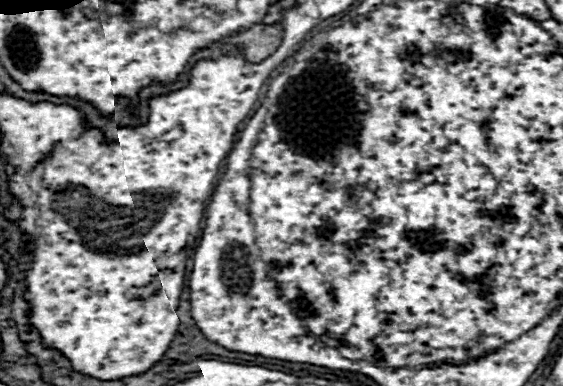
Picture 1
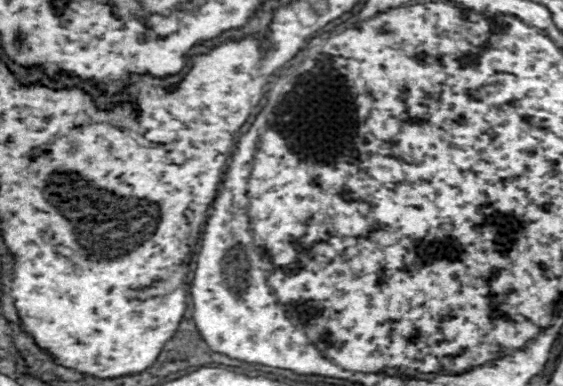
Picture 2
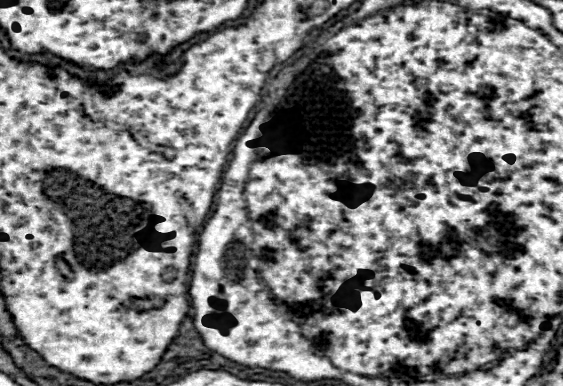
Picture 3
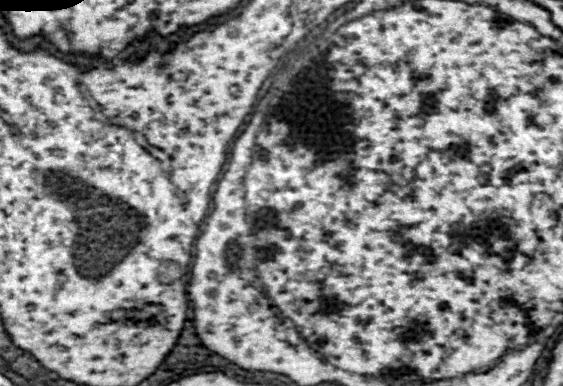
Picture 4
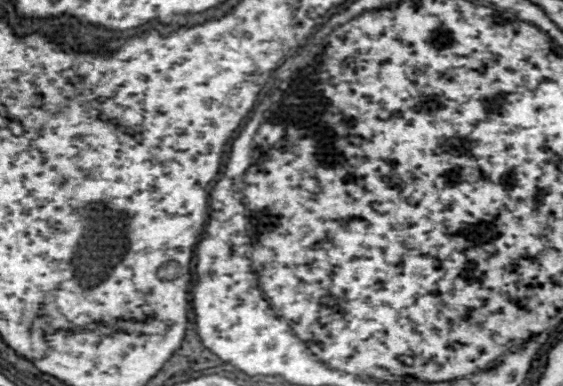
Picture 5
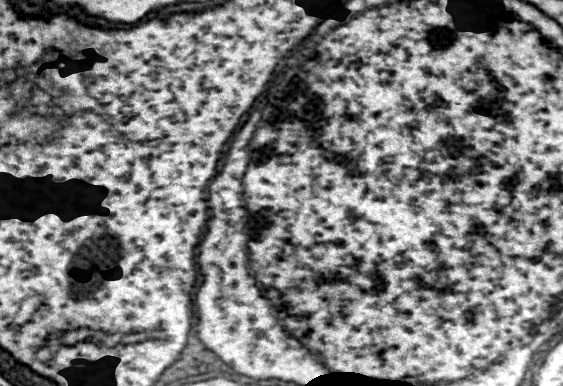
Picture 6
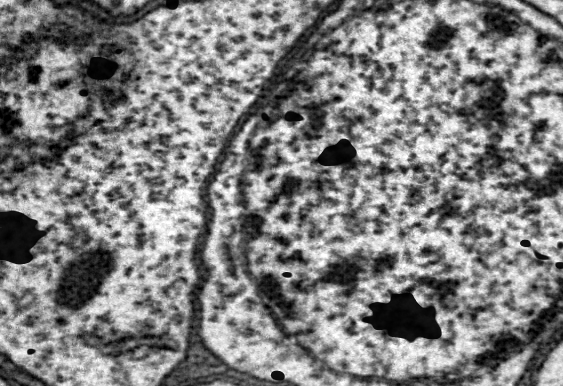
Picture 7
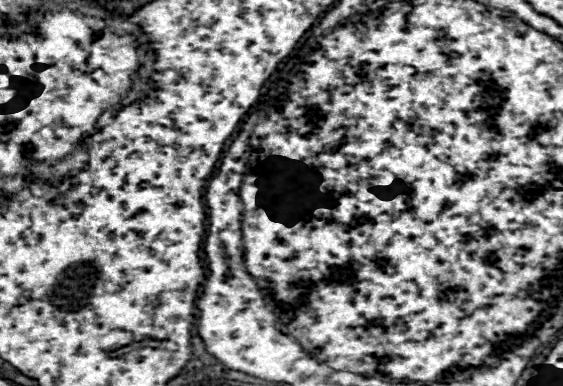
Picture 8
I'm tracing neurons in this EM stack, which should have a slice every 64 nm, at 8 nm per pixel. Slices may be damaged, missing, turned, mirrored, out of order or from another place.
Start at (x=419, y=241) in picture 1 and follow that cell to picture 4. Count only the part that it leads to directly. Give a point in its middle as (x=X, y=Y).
(x=483, y=172)

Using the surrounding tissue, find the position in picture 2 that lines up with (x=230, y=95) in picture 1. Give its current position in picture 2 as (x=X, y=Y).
(x=232, y=102)

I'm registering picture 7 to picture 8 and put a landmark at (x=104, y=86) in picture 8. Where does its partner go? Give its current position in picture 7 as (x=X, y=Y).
(x=104, y=86)

